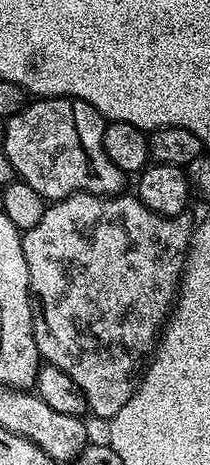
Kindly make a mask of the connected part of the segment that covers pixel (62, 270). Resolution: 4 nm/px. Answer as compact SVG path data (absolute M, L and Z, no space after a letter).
M75 193L64 197L60 201L53 201L45 208L42 219L34 223L34 227L23 230L20 242L22 243L22 255L26 259L26 271L28 272L28 288L32 290L35 308L38 315L32 318L32 334L36 340L36 346L41 358L47 364L58 367L78 383L82 395L88 404L87 412L96 417L111 419L130 403L136 386L140 384L140 378L153 356L158 344L158 338L174 308L174 302L180 291L180 283L184 275L184 263L188 259L188 247L192 244L194 232L193 222L187 221L187 216L167 217L150 211L140 198L135 195L117 195L114 197L99 197L93 193Z

